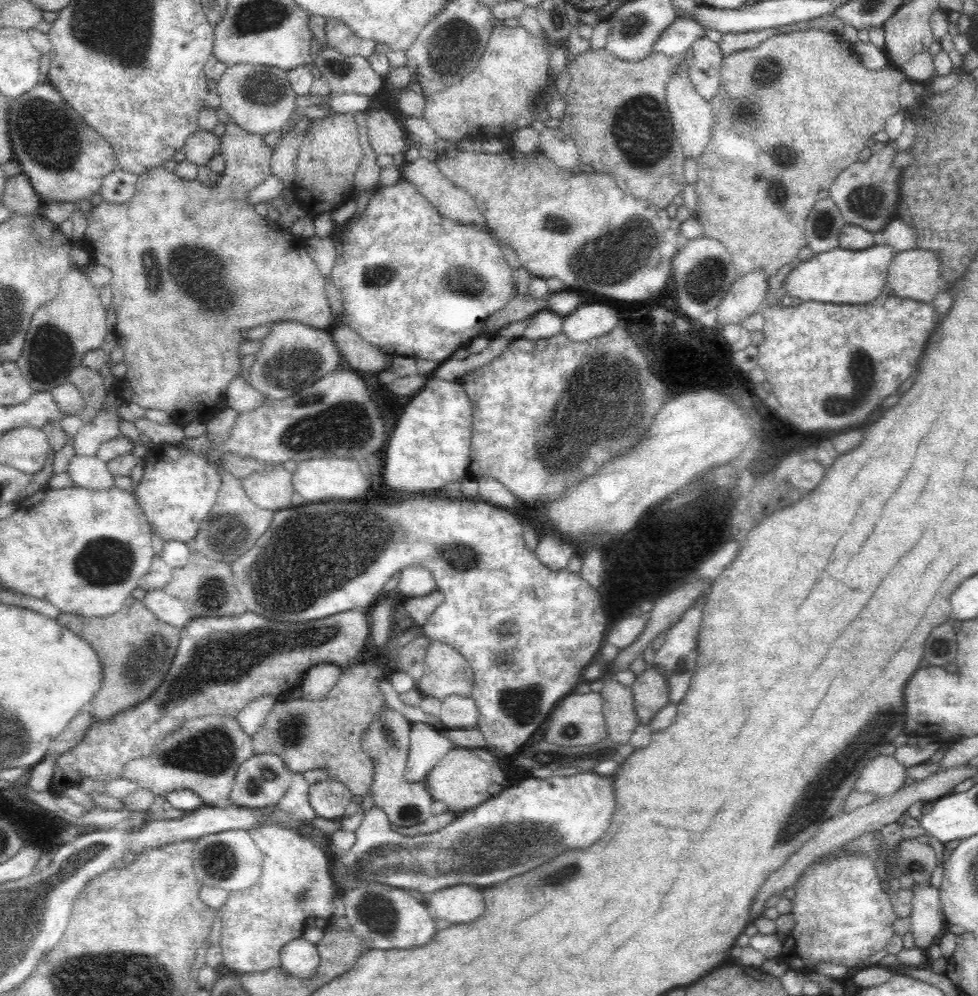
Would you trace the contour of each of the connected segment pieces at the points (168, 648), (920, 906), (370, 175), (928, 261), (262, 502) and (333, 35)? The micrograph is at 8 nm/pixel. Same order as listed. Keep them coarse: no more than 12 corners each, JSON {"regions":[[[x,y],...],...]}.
{"regions":[[[128,596],[114,614],[61,612],[100,656],[98,723],[144,701],[180,629]],[[913,887],[911,931],[928,949],[944,928],[939,889]],[[369,111],[354,114],[362,162],[355,174],[356,200],[360,192],[377,186],[380,165],[367,135]],[[918,247],[890,260],[896,296],[932,303],[942,290],[938,253]],[[270,463],[264,474],[241,480],[256,506],[292,508],[291,473]],[[328,17],[328,46],[368,59],[376,42],[354,36],[340,20]]]}

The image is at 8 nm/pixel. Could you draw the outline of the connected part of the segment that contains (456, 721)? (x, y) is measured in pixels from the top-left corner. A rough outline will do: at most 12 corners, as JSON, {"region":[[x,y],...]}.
{"region":[[451,695],[442,701],[443,728],[478,724],[474,699]]}

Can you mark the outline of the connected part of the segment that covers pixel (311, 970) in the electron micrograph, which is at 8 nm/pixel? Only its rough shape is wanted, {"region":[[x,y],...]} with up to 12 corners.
{"region":[[298,937],[279,952],[283,970],[302,979],[316,976],[320,954]]}

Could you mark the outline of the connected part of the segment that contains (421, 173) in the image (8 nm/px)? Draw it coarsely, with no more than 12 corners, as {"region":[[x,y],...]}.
{"region":[[420,157],[401,176],[449,220],[484,227],[474,199]]}

